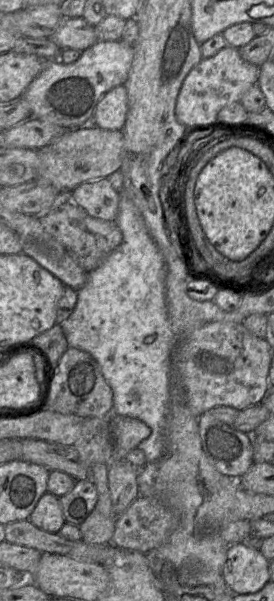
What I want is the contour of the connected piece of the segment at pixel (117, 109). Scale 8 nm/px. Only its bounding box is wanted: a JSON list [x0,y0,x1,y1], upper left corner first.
[92,85,128,130]

